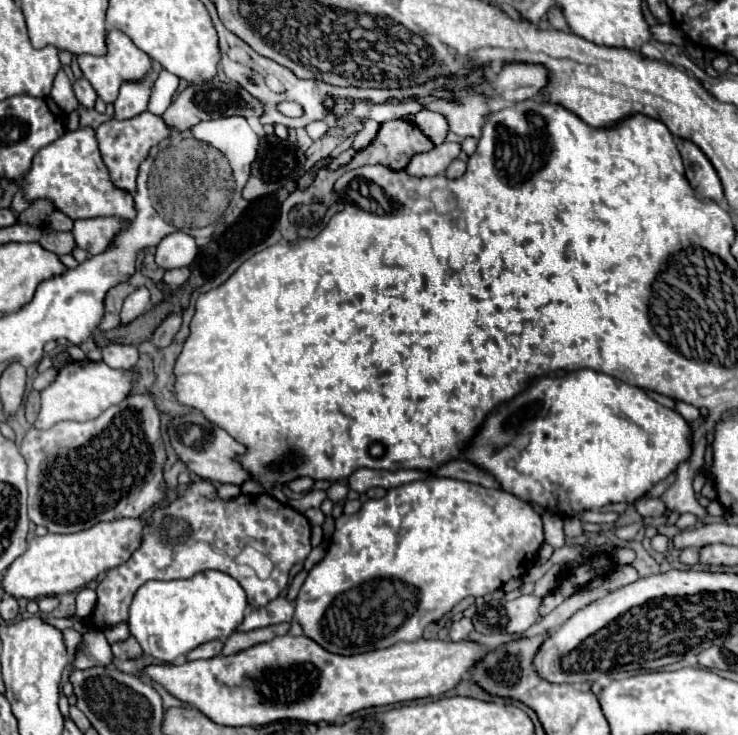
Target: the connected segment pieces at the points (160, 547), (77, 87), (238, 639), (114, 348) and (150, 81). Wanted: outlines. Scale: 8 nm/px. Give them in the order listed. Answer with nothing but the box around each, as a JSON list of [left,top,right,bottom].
[[85,482,311,630],[73,78,97,108],[223,624,289,656],[103,344,139,370],[115,66,159,120]]

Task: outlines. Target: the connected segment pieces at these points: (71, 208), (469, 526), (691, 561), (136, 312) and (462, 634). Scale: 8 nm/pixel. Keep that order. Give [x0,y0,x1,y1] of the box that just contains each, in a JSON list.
[[13,126,135,220],[293,478,543,656],[677,548,699,568],[121,288,151,324],[449,618,473,642]]

